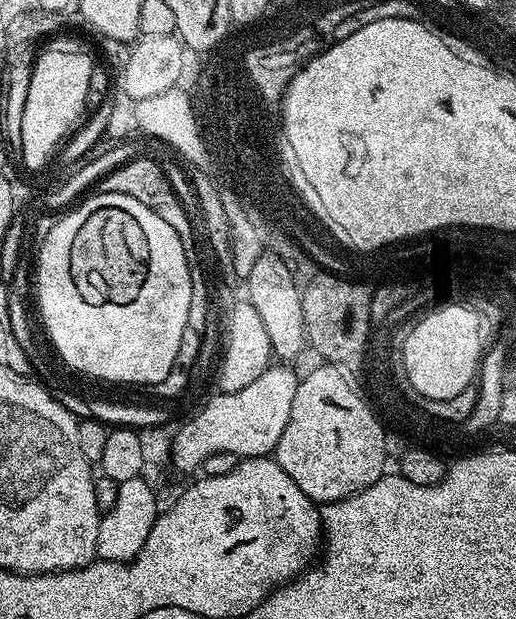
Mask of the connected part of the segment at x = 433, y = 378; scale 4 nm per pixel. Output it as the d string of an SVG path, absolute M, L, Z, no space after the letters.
M463 304L439 305L436 311L428 310L422 318L412 322L410 326L411 332L405 339L403 347L403 365L405 377L417 393L430 399L452 399L457 393L470 388L476 382L485 352L485 343L483 345L485 323L479 312Z

